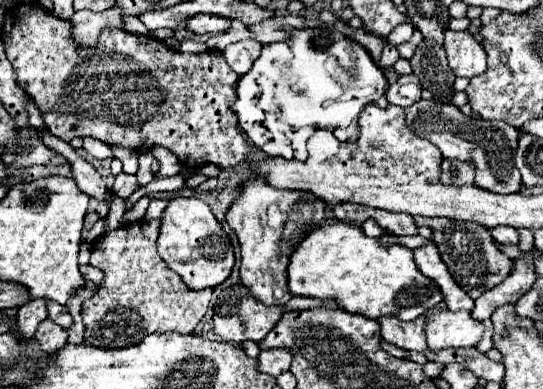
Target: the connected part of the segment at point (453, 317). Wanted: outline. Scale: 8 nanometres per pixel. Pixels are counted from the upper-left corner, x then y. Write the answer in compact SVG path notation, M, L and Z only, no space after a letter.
M466 310L432 312L426 322L426 340L430 350L476 346L482 334L482 322L474 322Z

